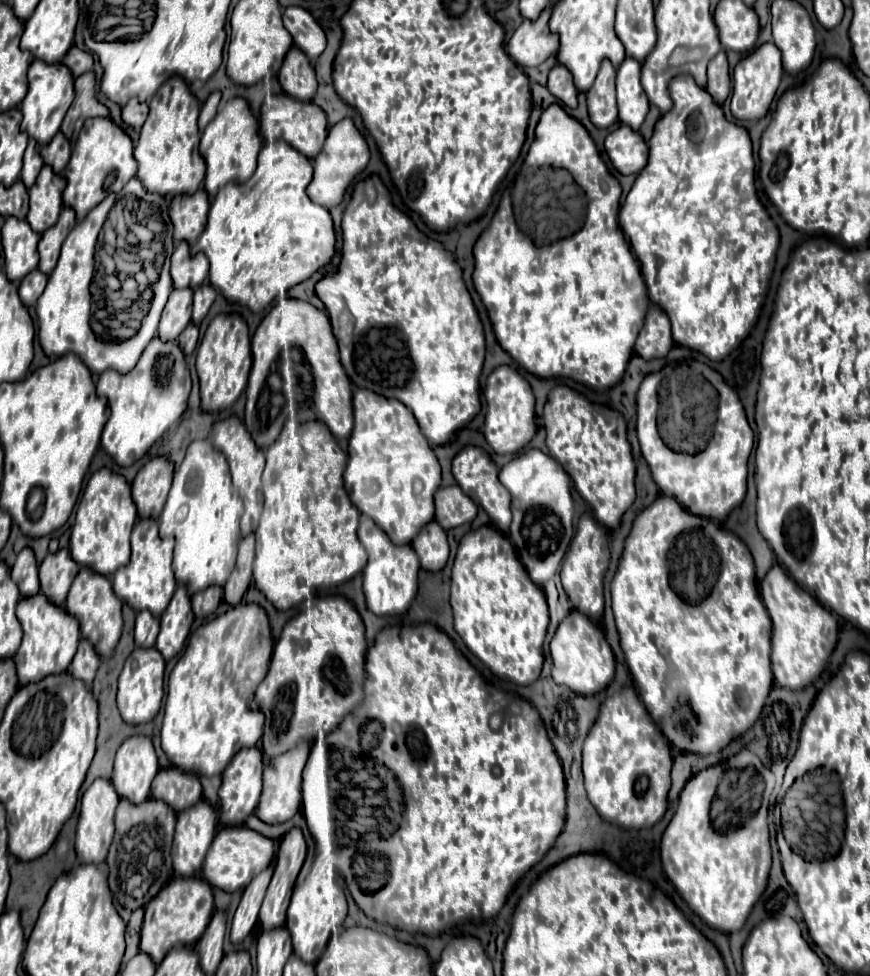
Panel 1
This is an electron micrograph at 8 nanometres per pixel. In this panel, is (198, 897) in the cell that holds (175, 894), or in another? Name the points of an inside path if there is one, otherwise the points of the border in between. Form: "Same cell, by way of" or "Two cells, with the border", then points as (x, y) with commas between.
Same cell, by way of (193, 885)

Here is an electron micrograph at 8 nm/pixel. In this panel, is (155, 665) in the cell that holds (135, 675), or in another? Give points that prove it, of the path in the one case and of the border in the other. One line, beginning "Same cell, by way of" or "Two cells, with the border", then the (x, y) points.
Same cell, by way of (145, 670)

